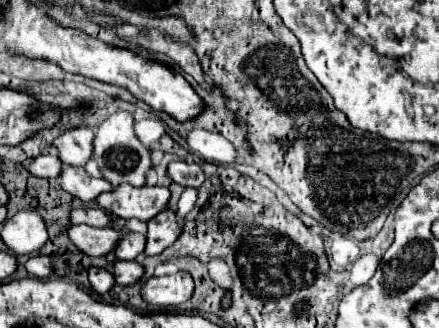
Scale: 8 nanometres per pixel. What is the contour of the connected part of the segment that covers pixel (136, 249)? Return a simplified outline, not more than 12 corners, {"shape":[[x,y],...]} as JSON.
{"shape":[[127,232],[115,248],[119,260],[137,260],[145,252],[145,236]]}

